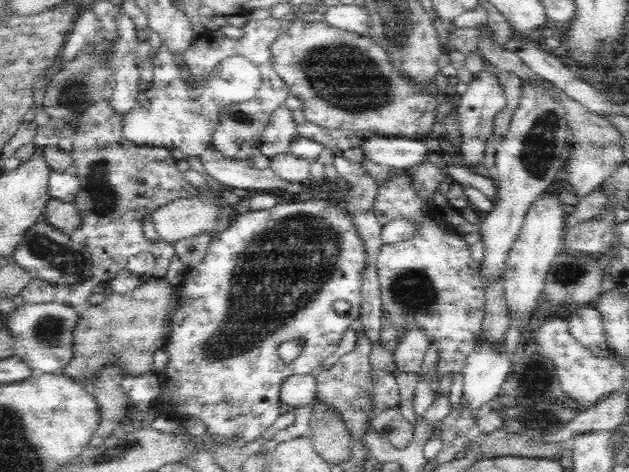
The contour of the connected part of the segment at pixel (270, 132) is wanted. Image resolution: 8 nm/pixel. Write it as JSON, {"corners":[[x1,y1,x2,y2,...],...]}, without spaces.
{"corners":[[279,105,273,111,271,119,260,135,260,152,268,158,274,155,289,152,291,136,296,134,296,124,293,122,291,109,287,105]]}

